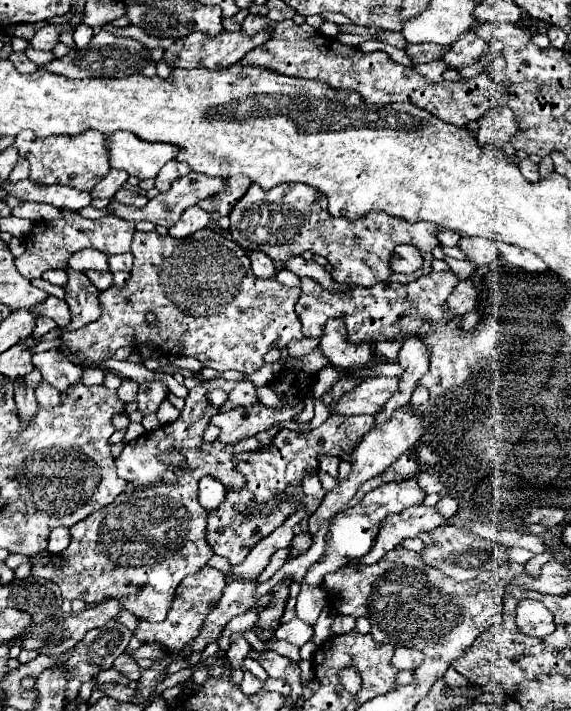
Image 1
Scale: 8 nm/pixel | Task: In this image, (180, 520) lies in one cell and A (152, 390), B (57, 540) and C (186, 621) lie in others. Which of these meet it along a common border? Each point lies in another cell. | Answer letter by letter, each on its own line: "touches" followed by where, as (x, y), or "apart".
A: apart
B: touches (68, 543)
C: touches (173, 598)

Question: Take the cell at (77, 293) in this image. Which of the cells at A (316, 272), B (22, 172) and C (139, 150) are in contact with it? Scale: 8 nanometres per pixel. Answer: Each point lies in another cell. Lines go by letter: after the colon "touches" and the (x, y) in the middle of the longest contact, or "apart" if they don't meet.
A: apart
B: apart
C: apart

